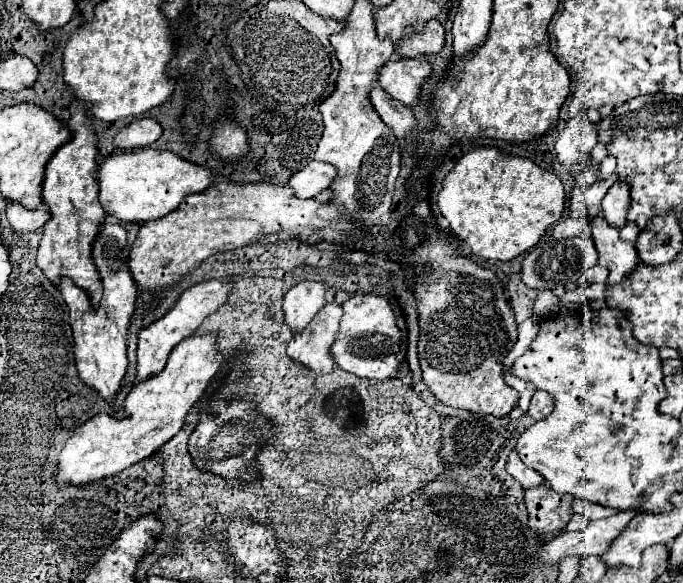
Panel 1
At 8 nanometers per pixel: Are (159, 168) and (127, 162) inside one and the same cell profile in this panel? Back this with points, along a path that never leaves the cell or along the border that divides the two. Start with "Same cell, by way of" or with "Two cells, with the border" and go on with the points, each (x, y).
Same cell, by way of (143, 173)

